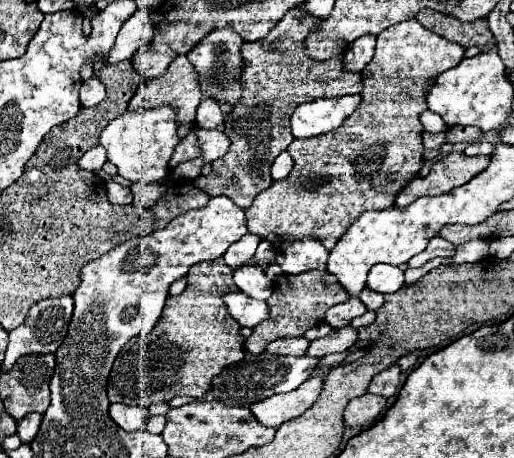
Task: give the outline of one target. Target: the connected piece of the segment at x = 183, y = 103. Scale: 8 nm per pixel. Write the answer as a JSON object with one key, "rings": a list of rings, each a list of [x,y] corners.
{"rings":[[[180,55],[168,65],[164,75],[160,75],[158,79],[148,79],[140,85],[134,99],[130,101],[130,109],[152,109],[152,107],[158,107],[162,103],[168,103],[168,105],[174,105],[178,109],[178,123],[188,125],[188,123],[194,123],[194,113],[198,109],[200,99],[202,99],[202,93],[200,93],[198,75],[194,73],[194,67],[186,59],[186,55]]]}

